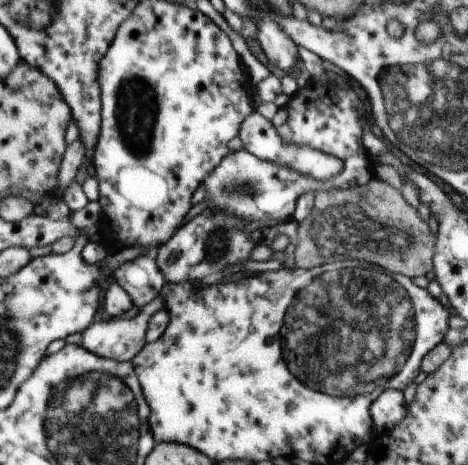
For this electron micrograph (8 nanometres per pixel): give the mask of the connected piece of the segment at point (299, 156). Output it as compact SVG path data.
M256 110L241 124L239 137L244 144L244 151L249 152L252 156L261 161L287 167L292 171L297 171L300 175L312 177L316 181L329 181L332 177L337 177L343 169L343 162L335 156L330 156L305 144L284 142L271 121L262 117Z

